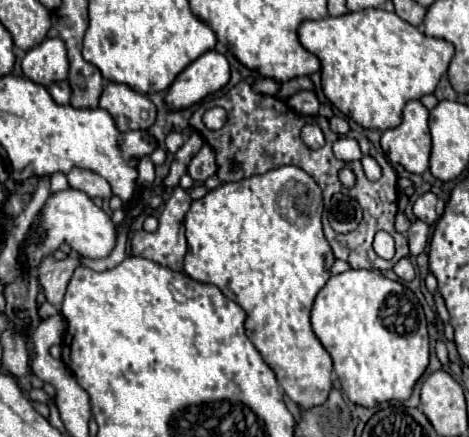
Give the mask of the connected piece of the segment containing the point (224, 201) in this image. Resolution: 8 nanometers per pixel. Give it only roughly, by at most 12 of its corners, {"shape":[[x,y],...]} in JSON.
{"shape":[[298,166],[210,190],[184,272],[246,310],[302,408],[332,388],[310,326],[334,264]]}

